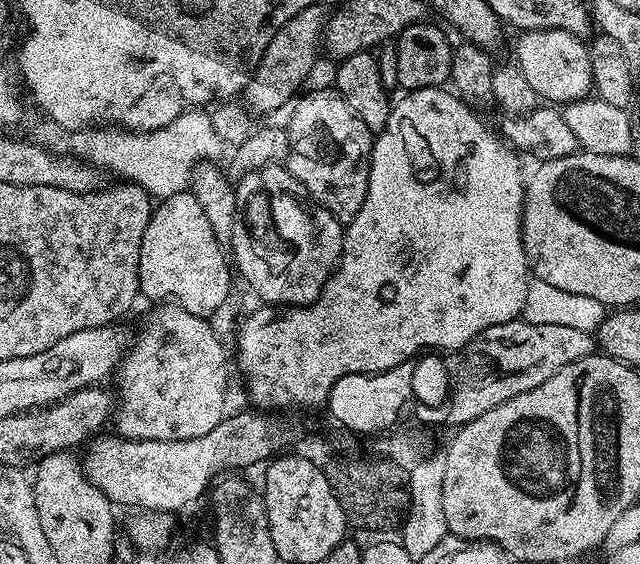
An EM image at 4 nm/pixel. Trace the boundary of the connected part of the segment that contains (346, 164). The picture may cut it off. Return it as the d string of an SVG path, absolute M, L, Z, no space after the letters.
M330 86L315 92L303 91L289 112L290 155L284 167L306 187L307 196L315 204L321 204L340 221L356 218L368 194L370 151L374 148L375 133L360 122L352 106Z

